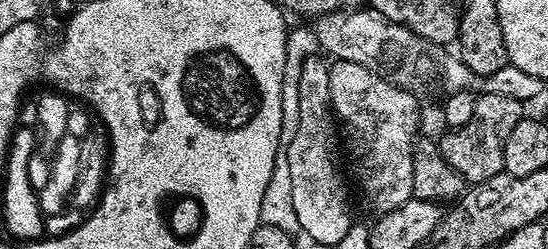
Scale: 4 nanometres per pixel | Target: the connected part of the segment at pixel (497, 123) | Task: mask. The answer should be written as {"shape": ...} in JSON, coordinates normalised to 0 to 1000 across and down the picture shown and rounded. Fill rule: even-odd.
{"shape":[[[876,373],[869,386],[863,430],[863,478],[838,518],[810,530],[797,578],[805,622],[839,695],[852,735],[872,735],[900,719],[900,703],[918,691],[922,639],[922,558],[929,558],[929,526],[943,510],[943,494],[958,466],[956,410],[929,398],[929,382],[900,382]]]}

